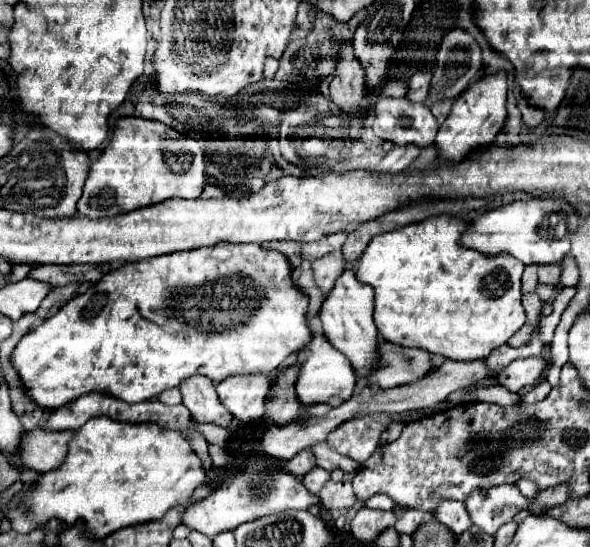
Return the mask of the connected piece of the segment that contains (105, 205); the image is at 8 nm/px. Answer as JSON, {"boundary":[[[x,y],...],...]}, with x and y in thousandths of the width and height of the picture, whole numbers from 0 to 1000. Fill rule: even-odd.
{"boundary":[[[208,216],[198,223],[198,234],[192,238],[188,263],[181,274],[171,278],[168,293],[154,300],[147,333],[141,340],[141,358],[131,373],[134,391],[147,399],[178,399],[178,395],[198,395],[212,391],[232,380],[246,380],[256,373],[269,373],[286,362],[337,362],[347,340],[351,318],[347,318],[347,285],[337,271],[334,252],[310,252],[310,245],[297,241],[293,234],[273,227],[273,223],[256,223],[242,216]],[[259,230],[269,230],[276,241],[266,245]]]}

